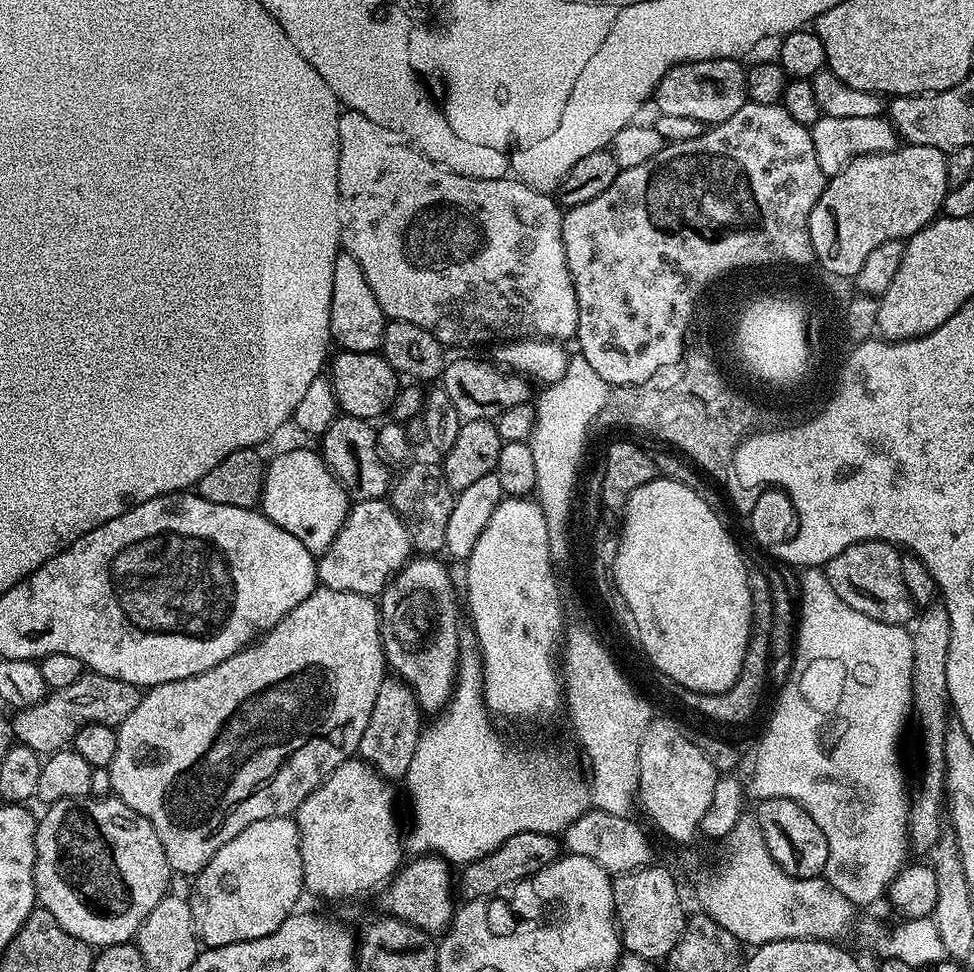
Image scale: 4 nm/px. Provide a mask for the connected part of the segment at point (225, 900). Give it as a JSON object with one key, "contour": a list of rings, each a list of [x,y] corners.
{"contour":[[[275,816],[262,822],[250,822],[242,834],[230,838],[230,842],[226,842],[226,846],[222,846],[222,850],[218,850],[210,862],[206,862],[204,869],[196,873],[194,883],[196,885],[192,888],[190,903],[196,935],[201,945],[217,948],[274,934],[274,930],[278,930],[278,926],[282,926],[282,922],[286,922],[286,918],[297,911],[300,892],[305,891],[300,831],[295,819],[292,816]]]}

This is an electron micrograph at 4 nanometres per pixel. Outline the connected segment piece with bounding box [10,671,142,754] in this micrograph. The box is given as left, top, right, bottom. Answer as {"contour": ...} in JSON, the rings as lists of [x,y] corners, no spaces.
{"contour":[[[85,671],[78,682],[49,691],[40,701],[19,709],[10,720],[12,734],[19,743],[30,746],[30,750],[35,752],[58,752],[71,745],[76,732],[87,729],[94,722],[102,722],[106,726],[120,725],[134,711],[134,706],[138,706],[141,695],[141,689],[130,682]]]}

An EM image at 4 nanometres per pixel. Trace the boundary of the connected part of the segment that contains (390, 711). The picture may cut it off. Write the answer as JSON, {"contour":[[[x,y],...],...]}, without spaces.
{"contour":[[[386,676],[379,687],[377,701],[366,724],[360,744],[357,748],[359,757],[380,773],[385,779],[403,779],[414,758],[414,749],[422,731],[422,709],[416,703],[412,688],[397,676]]]}

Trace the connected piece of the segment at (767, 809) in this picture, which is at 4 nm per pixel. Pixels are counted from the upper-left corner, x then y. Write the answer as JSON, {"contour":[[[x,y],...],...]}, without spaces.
{"contour":[[[769,795],[761,800],[764,801],[761,802],[760,809],[756,808],[754,813],[770,857],[782,871],[796,879],[819,877],[826,866],[828,843],[826,834],[818,830],[818,822],[814,822],[807,810],[790,798],[774,798]]]}

